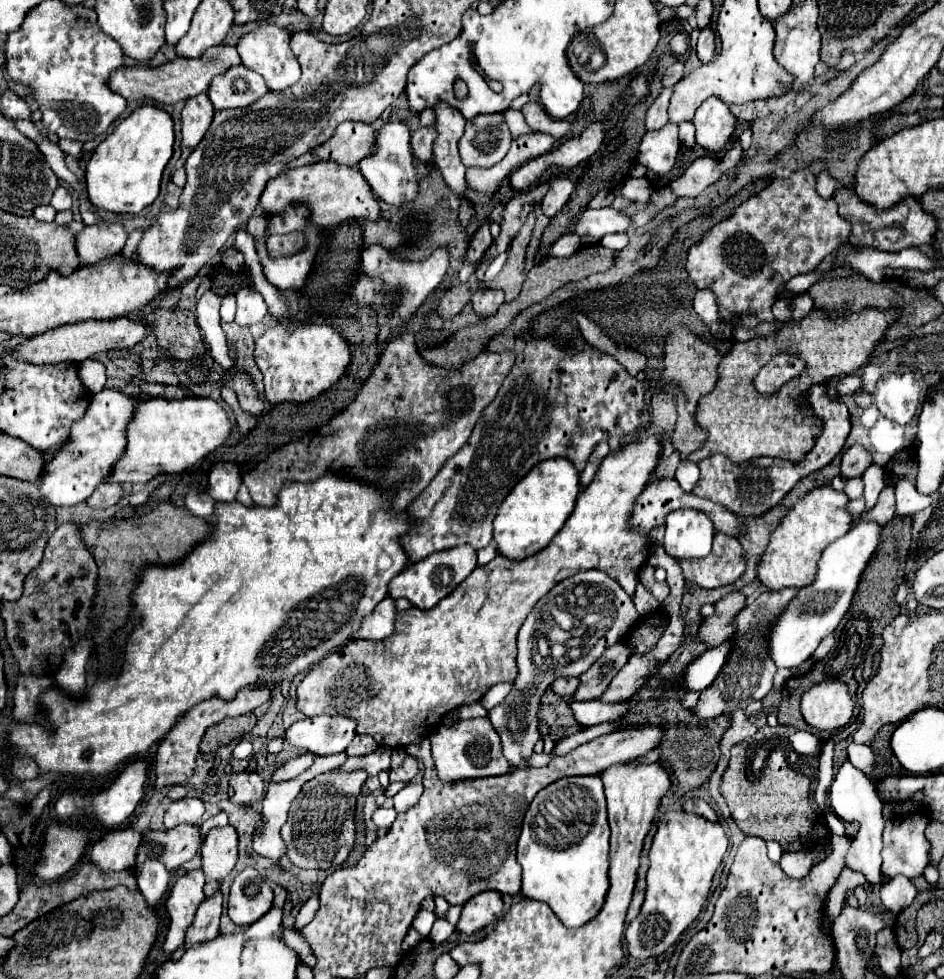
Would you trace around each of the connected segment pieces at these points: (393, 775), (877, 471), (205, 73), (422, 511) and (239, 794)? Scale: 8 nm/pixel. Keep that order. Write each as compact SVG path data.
M408 757L398 769L390 771L390 781L402 781L402 783L412 783L414 777L418 775L418 763L414 757Z
M870 465L870 467L862 473L862 481L864 481L864 499L866 499L866 509L870 509L870 507L878 501L878 495L882 493L882 489L886 487L882 467L878 467L878 465Z
M216 45L216 47L210 47L202 57L196 57L196 59L176 57L174 61L168 61L156 69L152 69L152 67L120 67L110 77L110 89L120 93L126 99L150 97L160 103L178 103L182 99L188 99L188 97L208 91L212 77L224 73L230 65L238 65L238 63L240 63L240 57L234 47Z
M548 339L528 341L522 351L518 349L516 365L508 373L492 405L484 409L464 447L442 465L438 475L430 481L428 489L424 489L420 497L412 501L414 517L424 521L412 529L408 537L404 537L412 563L432 555L434 551L464 543L472 545L474 549L486 547L492 541L492 519L498 505L534 465L546 459L566 457L576 465L578 471L582 471L588 457L602 439L606 441L610 435L622 439L636 433L638 429L644 429L648 423L650 413L644 403L644 383L634 379L612 355L590 345L576 345L574 349L566 351Z
M232 773L230 787L234 789L232 801L254 805L264 795L264 783L258 773Z

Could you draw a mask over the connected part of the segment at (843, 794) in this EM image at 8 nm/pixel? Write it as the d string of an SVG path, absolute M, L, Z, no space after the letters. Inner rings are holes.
M844 761L840 765L834 781L832 781L832 787L828 793L828 803L830 803L832 811L836 815L840 815L840 819L843 821L860 823L860 831L858 831L856 839L852 839L852 847L850 847L848 857L846 857L846 867L850 867L854 871L862 871L866 875L868 883L872 883L872 885L882 883L880 851L882 851L884 819L882 819L882 801L878 797L876 787L872 785L872 781L860 769L856 769L850 761Z

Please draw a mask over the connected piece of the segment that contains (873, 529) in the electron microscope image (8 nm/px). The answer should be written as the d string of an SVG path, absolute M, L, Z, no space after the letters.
M860 523L854 529L850 529L844 537L834 541L826 547L820 559L820 569L816 575L816 581L796 595L792 599L792 605L784 611L784 615L776 621L772 633L770 633L770 657L778 667L794 667L804 663L812 653L816 651L818 643L834 633L842 617L846 615L852 595L856 591L860 573L864 571L868 559L874 555L878 541L880 541L880 529L874 523Z

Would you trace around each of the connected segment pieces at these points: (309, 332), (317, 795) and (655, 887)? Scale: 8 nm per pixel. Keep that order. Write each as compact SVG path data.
M278 323L256 339L254 359L264 375L266 401L304 403L318 397L344 375L350 363L350 347L330 325L300 323L288 331L286 325Z
M354 771L354 773L322 773L308 783L304 783L302 791L298 797L292 801L290 815L286 825L282 827L282 841L286 843L286 855L290 863L294 863L300 869L330 869L340 865L348 853L354 847L354 807L356 807L356 797L360 795L360 789L366 781L364 771Z
M668 811L658 819L656 835L648 851L650 869L646 873L646 899L638 917L624 933L628 953L634 959L662 955L698 917L726 849L728 837L722 825L712 823L702 815Z

